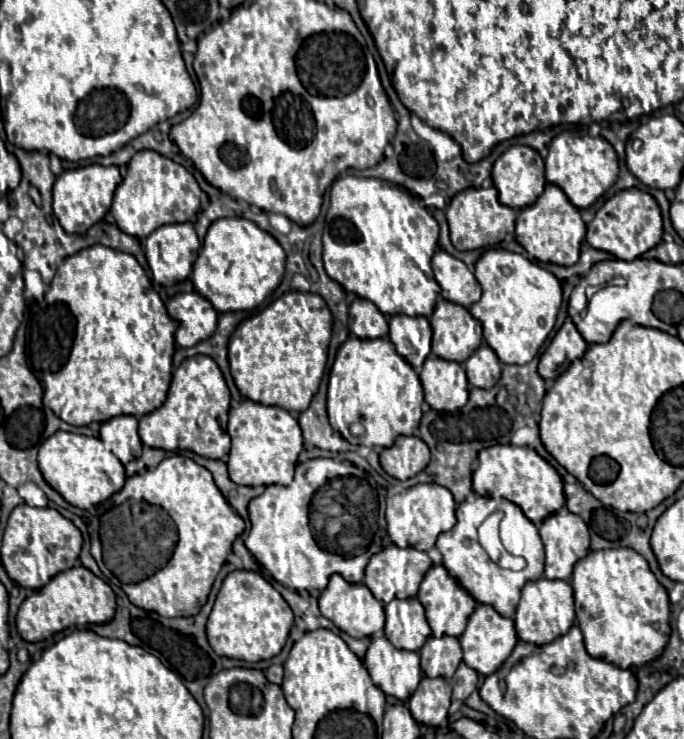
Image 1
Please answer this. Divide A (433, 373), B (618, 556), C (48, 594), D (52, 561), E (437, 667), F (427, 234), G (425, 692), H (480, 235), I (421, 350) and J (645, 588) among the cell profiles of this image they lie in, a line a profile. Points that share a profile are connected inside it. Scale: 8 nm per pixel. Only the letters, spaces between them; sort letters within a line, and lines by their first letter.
A
B J
C
D
E
F
G
H
I

